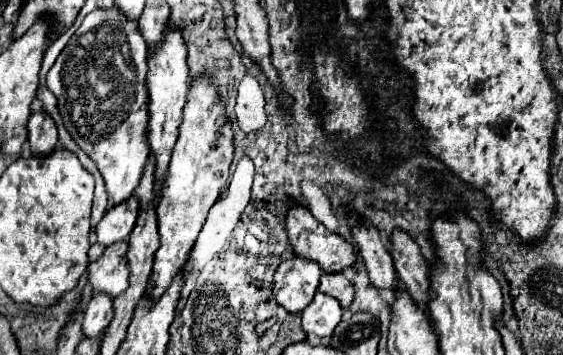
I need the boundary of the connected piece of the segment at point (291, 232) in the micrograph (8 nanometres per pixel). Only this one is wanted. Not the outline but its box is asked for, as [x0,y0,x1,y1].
[286,203,354,273]

